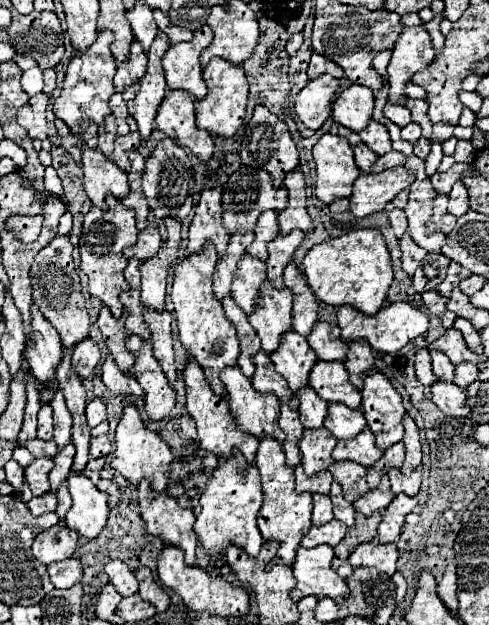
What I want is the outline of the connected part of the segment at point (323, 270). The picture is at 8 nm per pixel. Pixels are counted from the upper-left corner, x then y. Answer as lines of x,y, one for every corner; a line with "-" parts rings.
357,229
311,247
303,259
303,273
319,301
335,307
351,305
365,315
375,315
383,307
393,283
391,257
379,229

